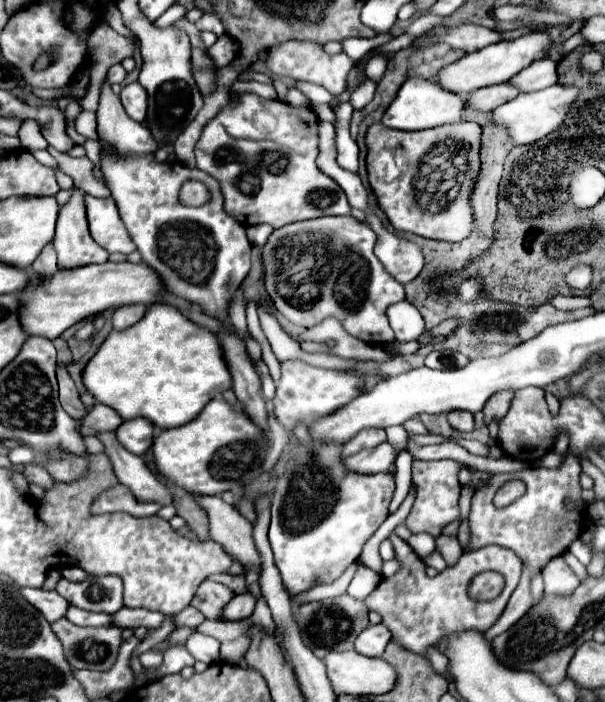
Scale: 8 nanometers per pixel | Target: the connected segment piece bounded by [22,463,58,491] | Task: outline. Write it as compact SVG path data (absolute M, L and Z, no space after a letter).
M24 463L22 465L22 475L28 483L34 483L34 485L42 487L44 491L50 491L58 483L54 477L50 477L50 473L44 467L40 467L36 463Z

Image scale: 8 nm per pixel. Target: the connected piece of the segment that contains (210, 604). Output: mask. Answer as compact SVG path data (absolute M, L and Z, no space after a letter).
M202 581L196 591L196 597L192 599L192 605L196 605L196 609L202 611L208 619L222 621L222 611L230 603L230 599L232 591L226 585L214 581Z

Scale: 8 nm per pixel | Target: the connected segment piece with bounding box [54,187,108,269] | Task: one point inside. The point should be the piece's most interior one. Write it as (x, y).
(75, 247)

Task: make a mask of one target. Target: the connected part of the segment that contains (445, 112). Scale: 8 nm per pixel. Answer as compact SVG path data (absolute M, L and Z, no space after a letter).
M410 77L406 83L400 87L396 99L390 103L386 113L382 115L382 125L390 129L404 129L404 131L420 131L420 129L432 129L440 127L446 123L456 123L462 119L462 109L464 101L456 93L448 93L440 89L434 81L422 79L422 77Z

